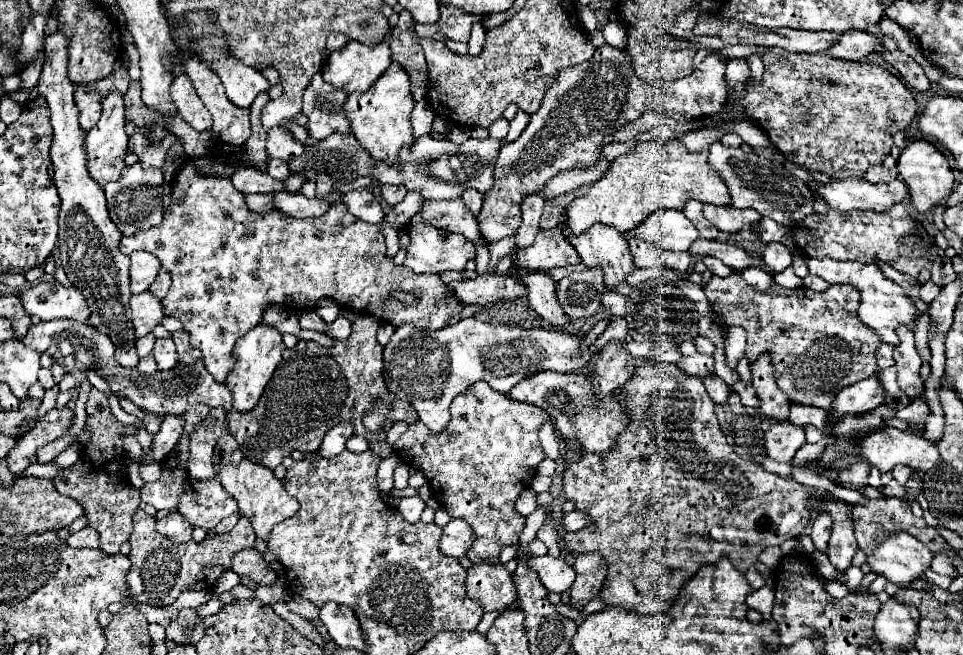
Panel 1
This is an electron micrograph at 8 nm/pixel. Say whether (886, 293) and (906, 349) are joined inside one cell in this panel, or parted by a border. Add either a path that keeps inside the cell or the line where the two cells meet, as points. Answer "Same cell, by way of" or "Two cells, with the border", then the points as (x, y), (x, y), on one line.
Two cells, with the border (895, 346), (899, 343), (897, 333), (895, 332), (895, 330), (899, 326), (908, 326), (909, 330), (914, 330)

